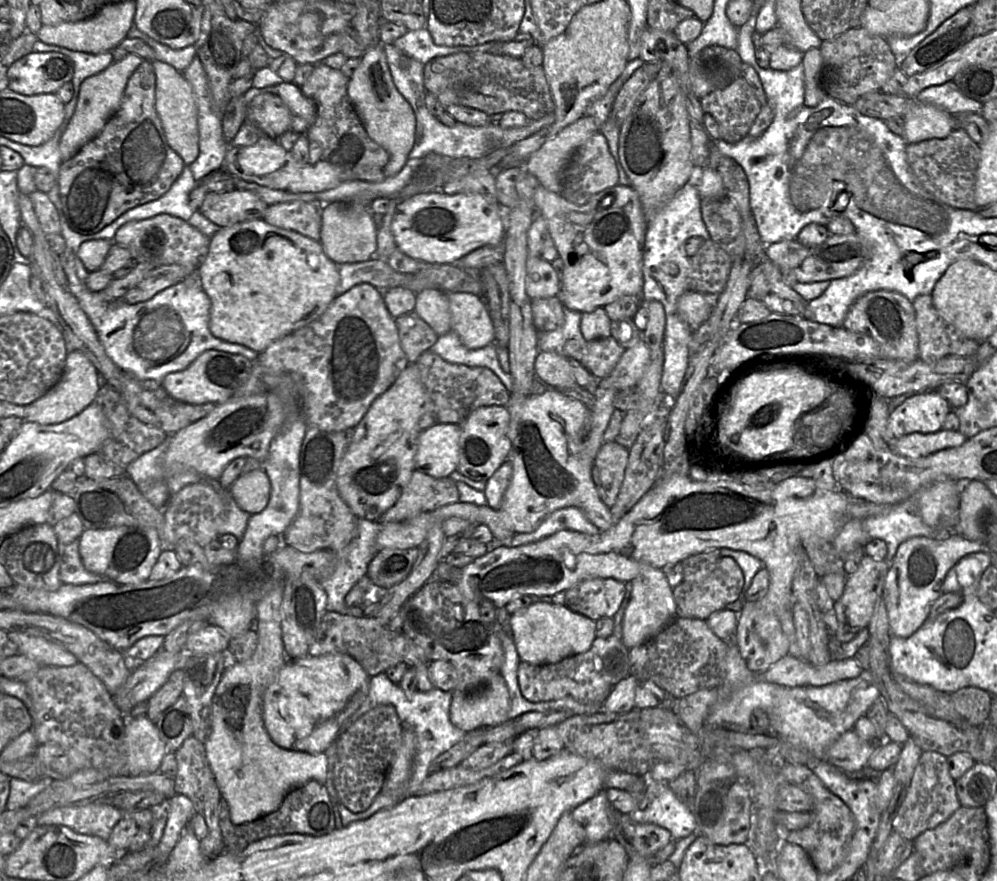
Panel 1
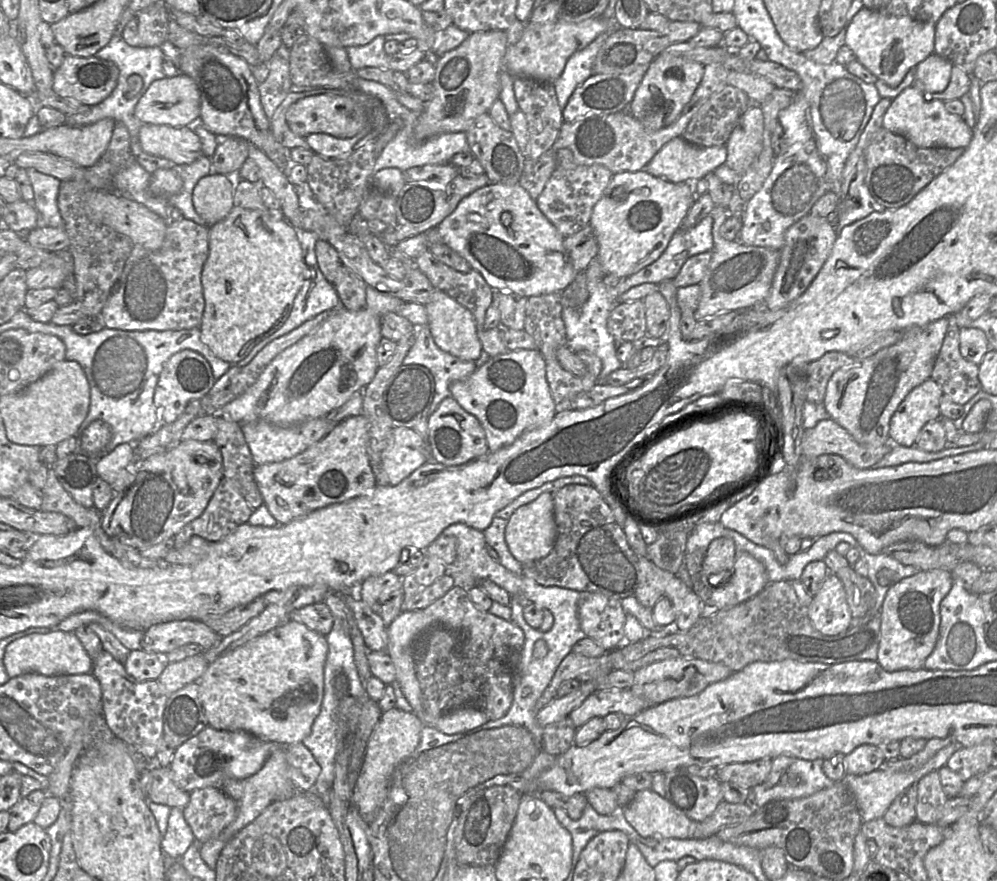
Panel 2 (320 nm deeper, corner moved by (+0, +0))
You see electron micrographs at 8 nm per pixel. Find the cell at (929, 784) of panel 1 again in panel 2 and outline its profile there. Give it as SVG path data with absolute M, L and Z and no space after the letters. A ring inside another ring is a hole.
M932 771L917 783L916 820L934 824L937 814L949 799L943 791L938 771Z

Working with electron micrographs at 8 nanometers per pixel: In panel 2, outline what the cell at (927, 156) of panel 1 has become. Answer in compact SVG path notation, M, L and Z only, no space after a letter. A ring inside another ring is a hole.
M882 127L872 137L866 150L865 184L875 200L886 209L899 208L950 167L964 150L963 148L917 147L905 136Z

